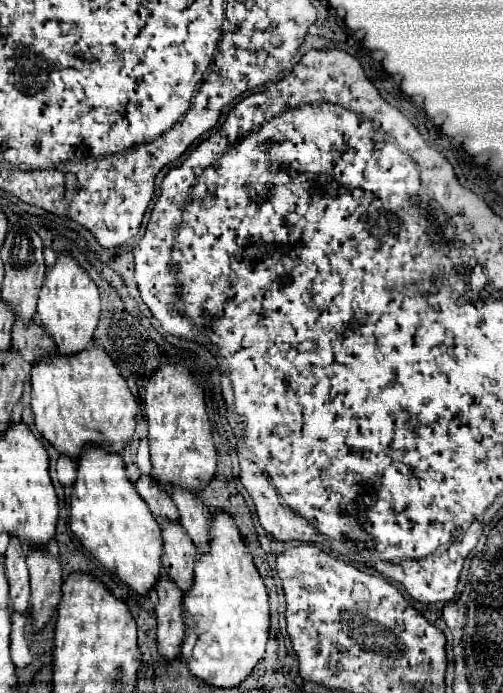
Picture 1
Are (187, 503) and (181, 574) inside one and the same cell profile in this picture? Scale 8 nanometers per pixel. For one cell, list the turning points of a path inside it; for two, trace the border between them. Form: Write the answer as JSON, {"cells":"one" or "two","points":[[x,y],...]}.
{"cells":"two","points":[[179,522],[196,545],[196,548],[198,548],[199,553]]}

